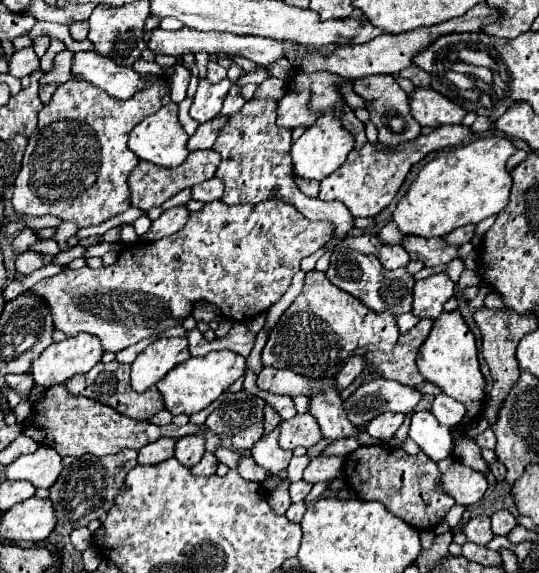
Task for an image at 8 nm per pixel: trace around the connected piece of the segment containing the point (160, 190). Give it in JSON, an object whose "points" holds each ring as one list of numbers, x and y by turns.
{"points":[[198,149,188,155,188,159,178,169,166,169,160,165,150,165,148,161,140,161,138,167,130,173,130,189,132,189,132,205,140,207,144,211,152,207,160,207,166,199,176,195,178,191,198,185,206,179,212,179,216,175,216,169,220,165,220,153,214,153,214,149]]}

